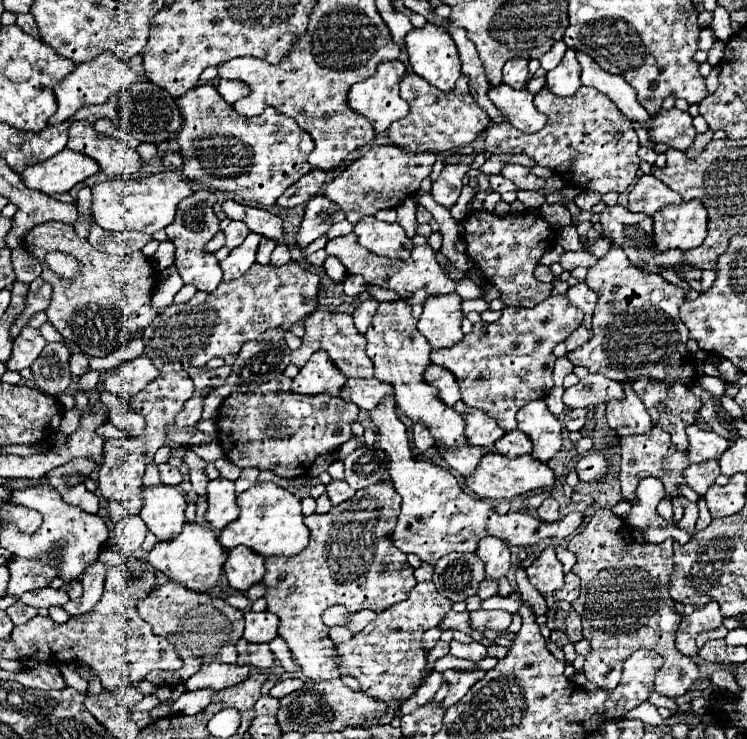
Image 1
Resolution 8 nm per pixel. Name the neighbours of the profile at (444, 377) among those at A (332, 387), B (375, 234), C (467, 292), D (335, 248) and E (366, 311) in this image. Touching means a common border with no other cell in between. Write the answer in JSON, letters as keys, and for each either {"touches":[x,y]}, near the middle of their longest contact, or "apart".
{"A":"apart","B":"apart","C":"apart","D":"apart","E":"apart"}

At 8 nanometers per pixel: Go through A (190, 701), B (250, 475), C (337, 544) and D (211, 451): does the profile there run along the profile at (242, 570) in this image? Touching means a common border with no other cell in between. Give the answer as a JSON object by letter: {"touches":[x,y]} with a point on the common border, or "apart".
{"A":"apart","B":"apart","C":{"touches":[264,568]},"D":"apart"}

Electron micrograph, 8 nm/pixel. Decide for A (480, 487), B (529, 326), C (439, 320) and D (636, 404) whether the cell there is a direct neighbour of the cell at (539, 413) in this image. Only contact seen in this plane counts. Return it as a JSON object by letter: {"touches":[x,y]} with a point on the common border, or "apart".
{"A":{"touches":[537,458]},"B":{"touches":[524,405]},"C":"apart","D":"apart"}

